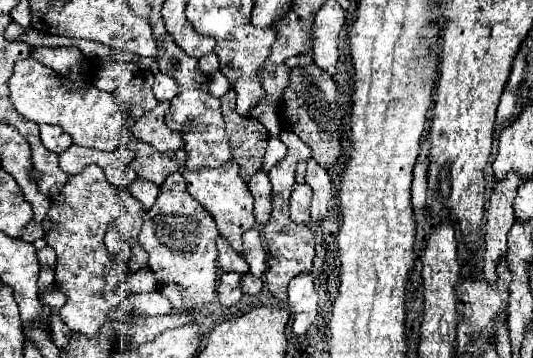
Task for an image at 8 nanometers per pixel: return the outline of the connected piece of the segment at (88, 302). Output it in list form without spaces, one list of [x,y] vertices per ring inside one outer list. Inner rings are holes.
[[[91,164],[81,174],[69,178],[57,198],[51,198],[51,208],[45,216],[45,220],[53,222],[53,228],[45,232],[45,242],[57,252],[55,282],[67,296],[67,302],[59,310],[59,318],[73,332],[81,332],[89,338],[95,338],[99,328],[109,322],[109,310],[129,296],[125,292],[117,292],[125,274],[113,266],[103,244],[103,216],[116,218],[121,212],[123,204],[115,188],[105,178],[103,170]]]

